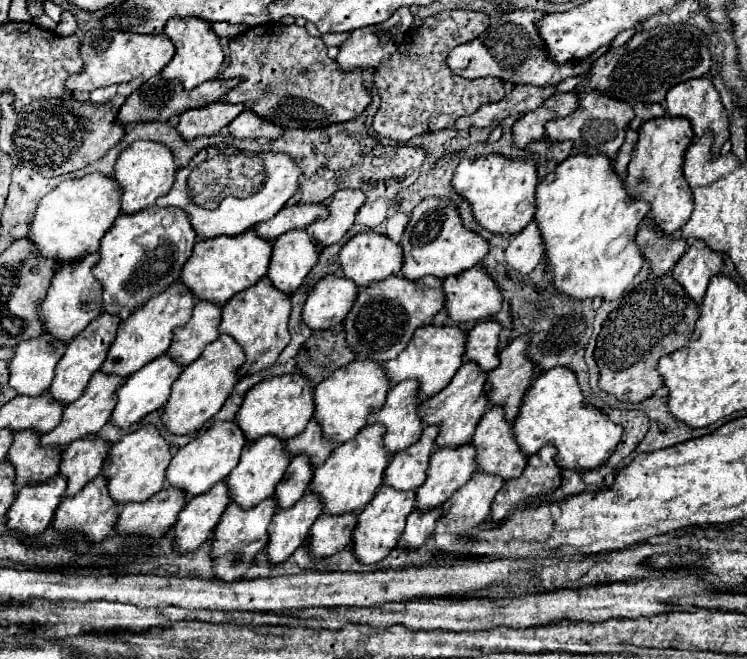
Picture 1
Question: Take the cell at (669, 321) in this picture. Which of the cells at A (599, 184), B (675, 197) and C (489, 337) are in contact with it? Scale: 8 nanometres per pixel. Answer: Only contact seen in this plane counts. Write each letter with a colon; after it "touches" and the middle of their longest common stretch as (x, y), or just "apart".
A: touches (623, 292)
B: apart
C: apart

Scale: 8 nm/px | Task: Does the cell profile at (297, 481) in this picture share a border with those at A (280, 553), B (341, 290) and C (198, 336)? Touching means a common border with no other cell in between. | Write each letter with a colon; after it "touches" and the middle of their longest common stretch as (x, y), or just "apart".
A: touches (295, 502)
B: apart
C: apart

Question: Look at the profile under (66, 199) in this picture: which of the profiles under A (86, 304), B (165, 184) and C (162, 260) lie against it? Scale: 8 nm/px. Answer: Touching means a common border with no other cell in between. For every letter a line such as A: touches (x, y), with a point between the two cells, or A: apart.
A: touches (78, 258)
B: touches (120, 192)
C: touches (106, 231)

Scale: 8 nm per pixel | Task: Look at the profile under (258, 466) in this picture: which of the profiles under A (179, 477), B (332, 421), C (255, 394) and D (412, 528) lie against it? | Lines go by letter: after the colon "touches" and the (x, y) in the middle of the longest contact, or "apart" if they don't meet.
A: touches (237, 462)
B: apart
C: touches (266, 435)
D: apart

